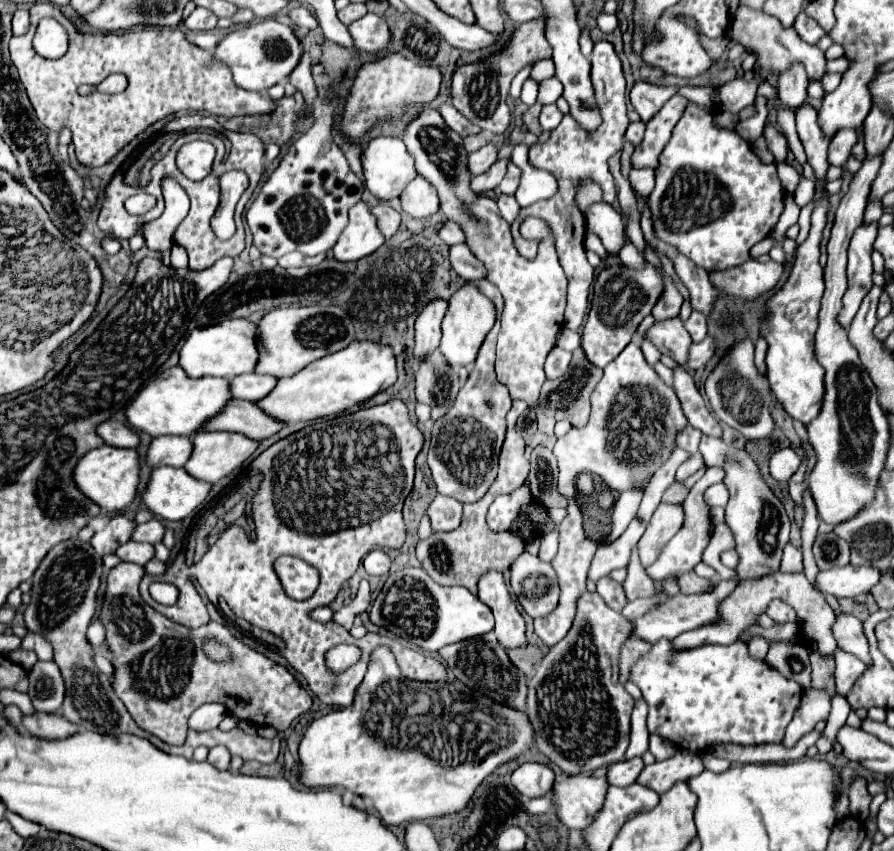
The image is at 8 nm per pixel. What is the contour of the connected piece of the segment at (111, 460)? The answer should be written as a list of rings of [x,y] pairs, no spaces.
[[[104,444],[100,448],[86,452],[78,460],[78,464],[72,472],[72,478],[74,478],[76,488],[80,488],[80,492],[84,492],[84,496],[88,496],[94,504],[98,504],[102,512],[118,512],[118,510],[124,510],[136,496],[138,470],[140,470],[140,462],[138,462],[136,450],[112,448],[112,446]]]

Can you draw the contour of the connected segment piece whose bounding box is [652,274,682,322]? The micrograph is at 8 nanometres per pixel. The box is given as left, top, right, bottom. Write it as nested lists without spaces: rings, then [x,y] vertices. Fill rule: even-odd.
[[[666,276],[666,290],[664,296],[660,296],[660,300],[656,302],[656,306],[652,308],[652,316],[656,322],[660,320],[668,320],[668,318],[678,318],[680,316],[680,306],[682,306],[682,294],[678,292],[678,288],[672,284],[672,278]]]

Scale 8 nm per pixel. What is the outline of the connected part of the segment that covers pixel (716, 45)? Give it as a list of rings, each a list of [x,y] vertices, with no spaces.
[[[700,34],[700,44],[702,44],[702,48],[708,52],[708,56],[710,56],[712,62],[718,62],[718,60],[720,60],[720,56],[728,50],[728,42],[730,42],[728,36],[710,40],[710,38],[706,38],[704,34]]]

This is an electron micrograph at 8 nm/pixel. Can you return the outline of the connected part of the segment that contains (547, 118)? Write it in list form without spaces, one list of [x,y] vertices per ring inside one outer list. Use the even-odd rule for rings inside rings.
[[[548,104],[542,108],[542,114],[540,114],[540,126],[544,130],[554,130],[562,120],[562,112],[556,108],[556,104]]]

